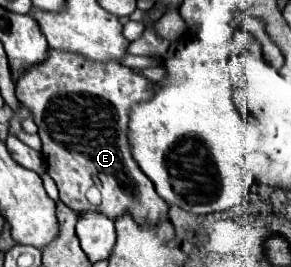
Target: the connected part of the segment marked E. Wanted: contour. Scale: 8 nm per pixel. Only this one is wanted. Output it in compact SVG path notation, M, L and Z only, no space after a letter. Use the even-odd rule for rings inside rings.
M52 49L44 65L36 65L16 83L18 101L30 109L38 125L42 155L48 165L46 173L54 179L60 201L74 213L98 211L112 221L128 213L140 225L168 221L168 203L158 197L152 181L132 159L126 139L130 107L138 101L148 101L158 91L158 85L152 89L150 83L146 77L140 77L116 61L92 65L92 61L84 61L78 53ZM92 185L98 187L102 195L98 207L86 199Z

